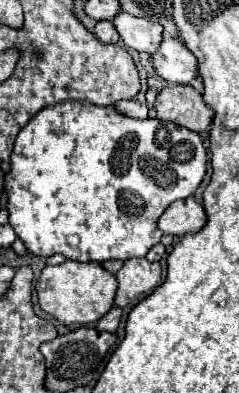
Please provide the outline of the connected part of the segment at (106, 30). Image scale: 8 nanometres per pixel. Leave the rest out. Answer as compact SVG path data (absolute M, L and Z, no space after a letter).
M98 21L94 27L94 35L102 41L102 43L116 43L120 37L112 25L112 21Z

